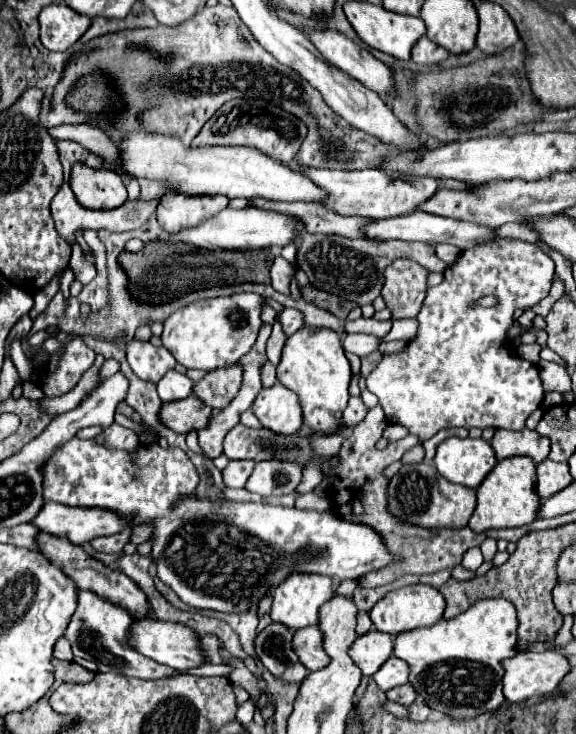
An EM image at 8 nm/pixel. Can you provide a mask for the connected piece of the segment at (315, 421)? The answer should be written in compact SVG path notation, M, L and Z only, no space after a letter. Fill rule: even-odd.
M304 325L298 329L294 335L290 335L284 343L282 351L282 361L278 365L278 381L288 389L292 389L300 397L300 405L304 411L304 423L314 429L314 433L336 433L340 431L340 415L348 403L348 385L350 385L352 373L350 373L350 363L346 359L346 353L342 349L340 335L332 329L318 329L318 327L308 327Z

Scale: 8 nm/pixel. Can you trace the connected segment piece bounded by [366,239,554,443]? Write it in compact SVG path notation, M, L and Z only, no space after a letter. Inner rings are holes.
M496 239L492 243L462 251L458 261L444 271L444 281L428 289L420 315L416 317L416 337L406 343L404 351L384 355L378 367L366 377L368 391L380 399L380 407L384 409L388 423L406 427L408 433L420 439L420 443L436 435L440 429L450 427L524 429L528 415L540 407L544 389L536 365L522 359L518 353L508 351L508 331L514 325L514 311L518 307L528 309L548 295L552 277L554 261L548 253L522 239ZM484 295L496 295L500 303L496 307L476 305L476 301Z

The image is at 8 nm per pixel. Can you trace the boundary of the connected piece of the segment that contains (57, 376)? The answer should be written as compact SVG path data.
M72 339L66 347L66 353L56 369L56 373L52 375L44 375L42 373L42 389L46 393L46 397L58 397L68 393L78 379L82 377L82 373L86 369L92 367L96 353L82 341L82 339Z

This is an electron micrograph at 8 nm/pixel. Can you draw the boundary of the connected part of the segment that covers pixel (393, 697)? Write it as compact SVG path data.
M404 683L404 685L400 685L400 687L388 689L388 691L386 691L386 697L388 697L388 701L396 701L396 703L408 707L410 703L414 703L416 691L414 691L414 687L412 687L410 683Z

